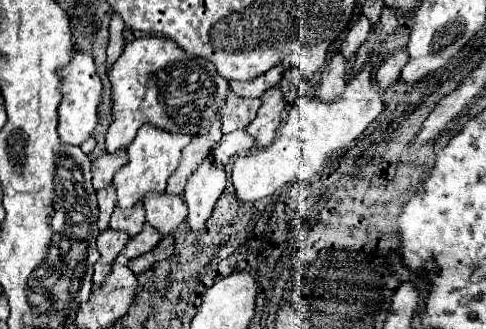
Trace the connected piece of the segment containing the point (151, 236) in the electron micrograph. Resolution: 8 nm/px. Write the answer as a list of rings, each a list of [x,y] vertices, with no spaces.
[[[146,223],[144,231],[140,235],[136,235],[136,239],[130,239],[130,243],[124,247],[124,251],[120,253],[120,261],[128,263],[128,261],[152,251],[158,245],[158,241],[160,241],[158,231]]]

